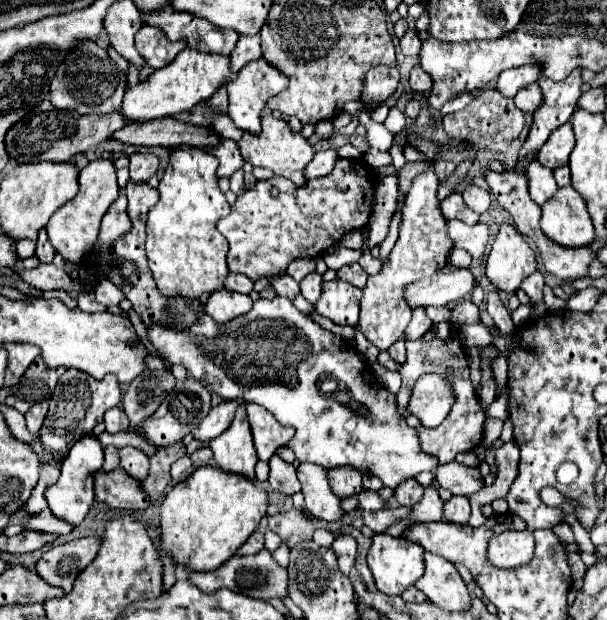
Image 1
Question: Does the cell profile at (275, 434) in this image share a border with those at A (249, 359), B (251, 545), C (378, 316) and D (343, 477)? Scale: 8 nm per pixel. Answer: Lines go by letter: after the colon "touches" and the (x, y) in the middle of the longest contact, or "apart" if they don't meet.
A: touches (275, 418)
B: apart
C: apart
D: apart

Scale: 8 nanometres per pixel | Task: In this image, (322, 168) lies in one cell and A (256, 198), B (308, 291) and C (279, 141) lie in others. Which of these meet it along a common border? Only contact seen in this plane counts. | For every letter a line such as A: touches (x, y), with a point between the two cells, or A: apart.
A: touches (326, 174)
B: apart
C: touches (306, 165)

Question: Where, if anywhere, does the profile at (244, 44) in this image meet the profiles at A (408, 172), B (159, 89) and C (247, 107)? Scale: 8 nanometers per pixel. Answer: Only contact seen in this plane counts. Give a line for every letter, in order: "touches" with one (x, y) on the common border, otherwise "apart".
A: apart
B: touches (230, 66)
C: touches (247, 63)

